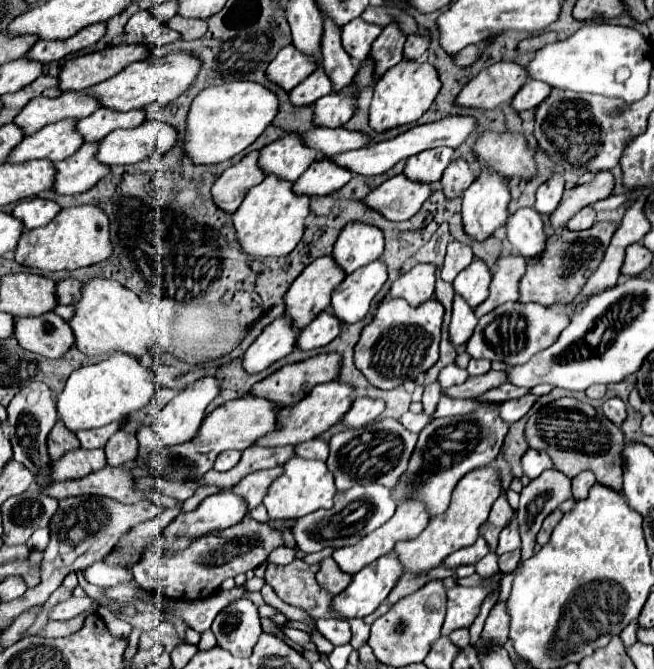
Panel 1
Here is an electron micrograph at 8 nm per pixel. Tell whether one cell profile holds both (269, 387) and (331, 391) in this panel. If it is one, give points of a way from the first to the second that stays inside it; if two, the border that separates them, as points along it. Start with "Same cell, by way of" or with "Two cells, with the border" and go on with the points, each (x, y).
Two cells, with the border (279, 409), (297, 404), (317, 385), (333, 382), (337, 379)

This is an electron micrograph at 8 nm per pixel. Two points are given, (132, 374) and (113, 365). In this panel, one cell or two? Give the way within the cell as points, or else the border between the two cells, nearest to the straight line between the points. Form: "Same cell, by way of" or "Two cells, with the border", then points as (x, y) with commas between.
Same cell, by way of (123, 374)

